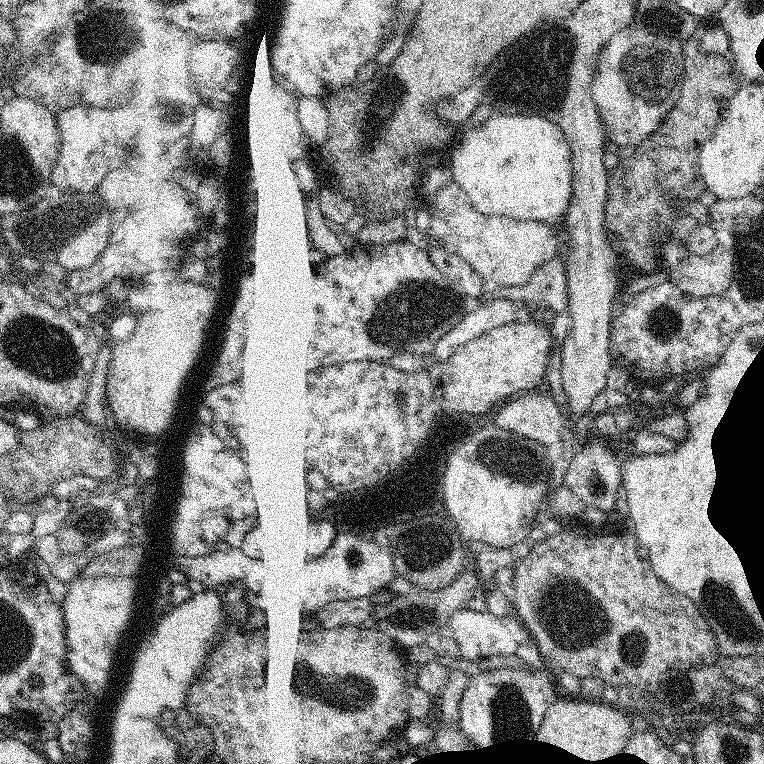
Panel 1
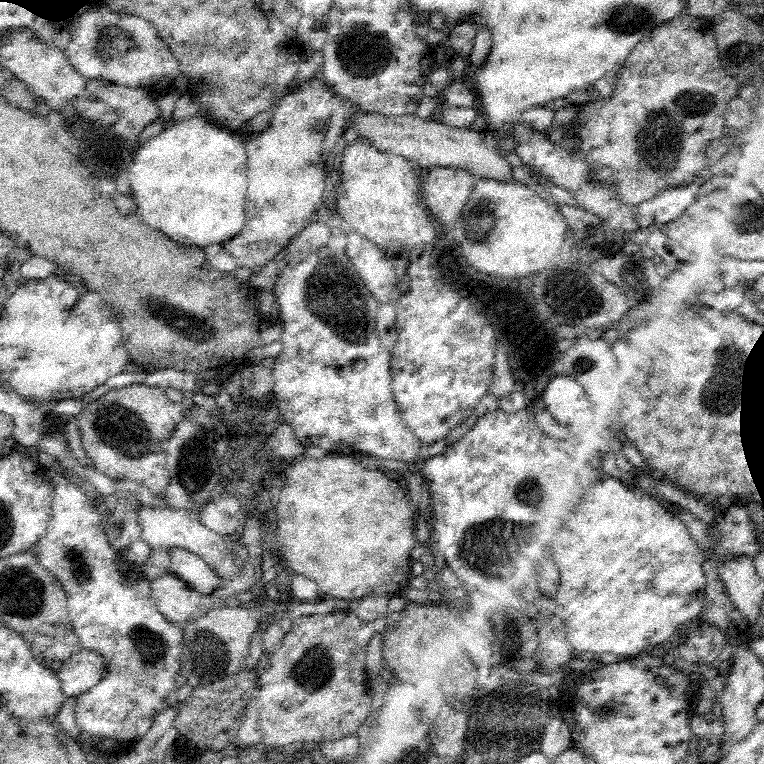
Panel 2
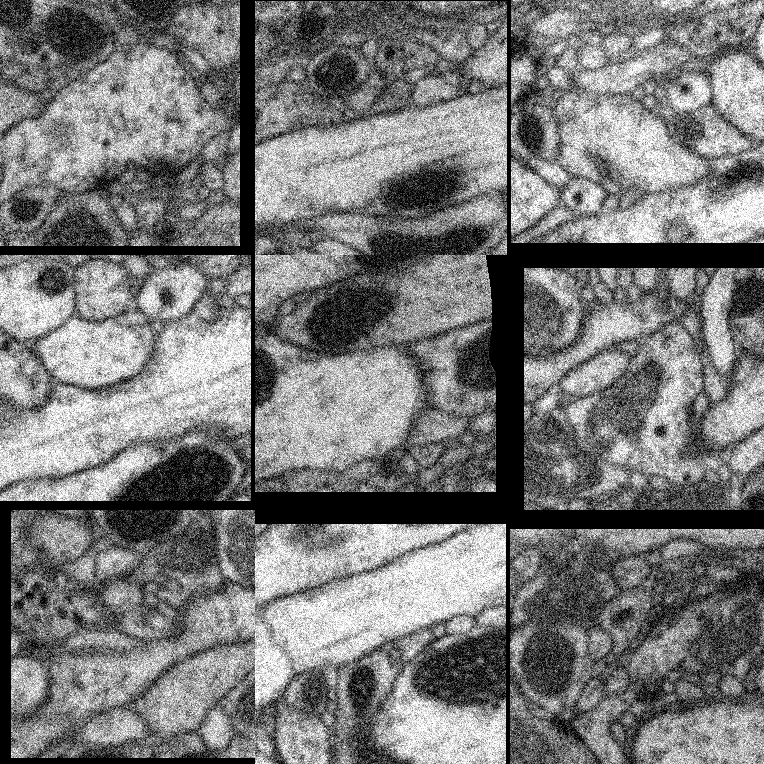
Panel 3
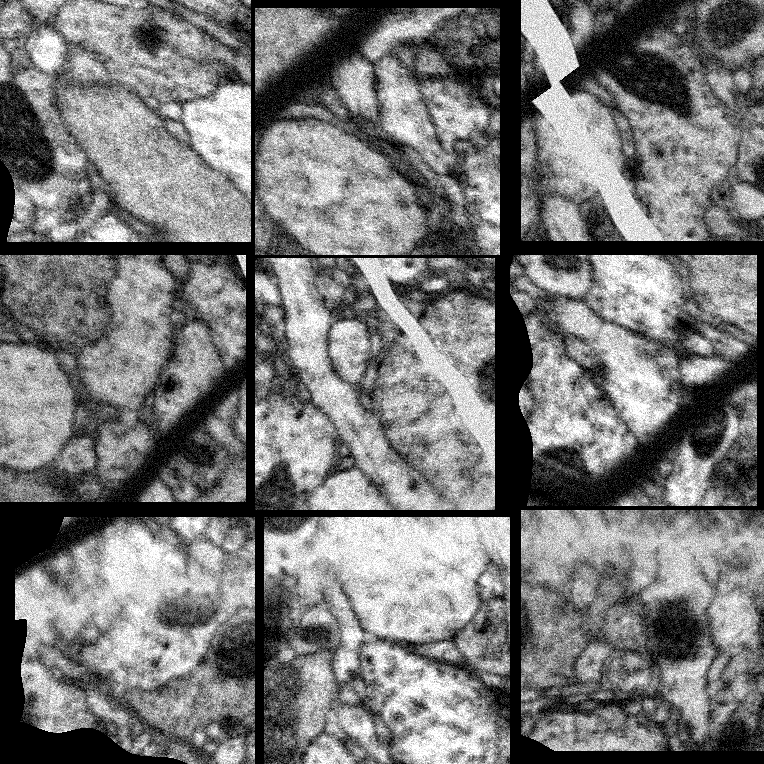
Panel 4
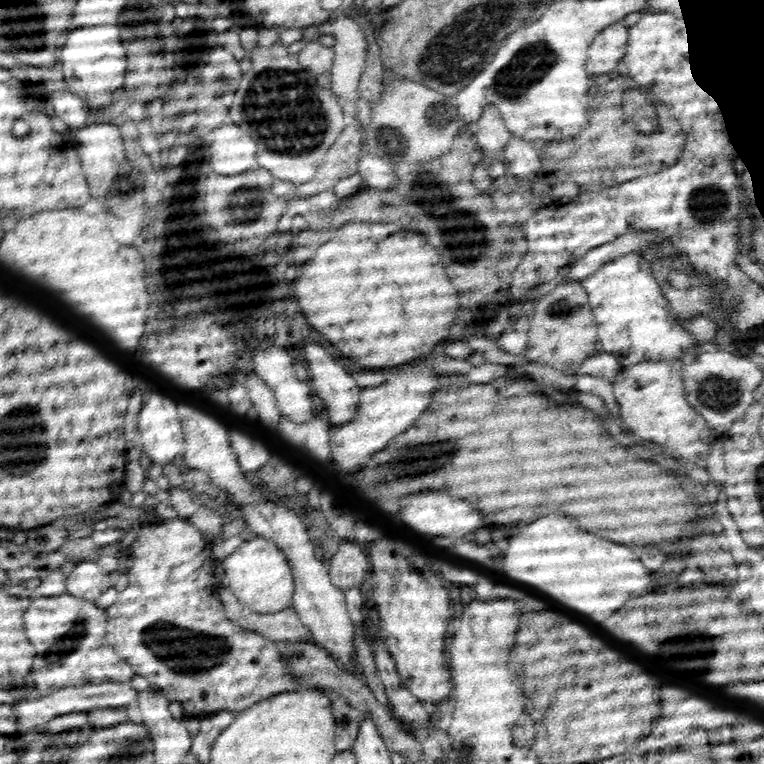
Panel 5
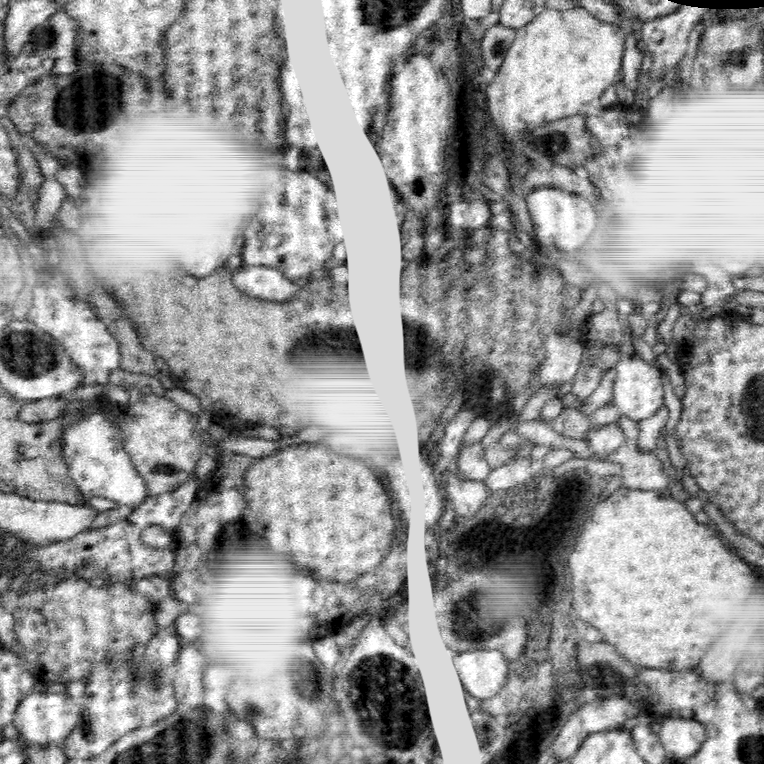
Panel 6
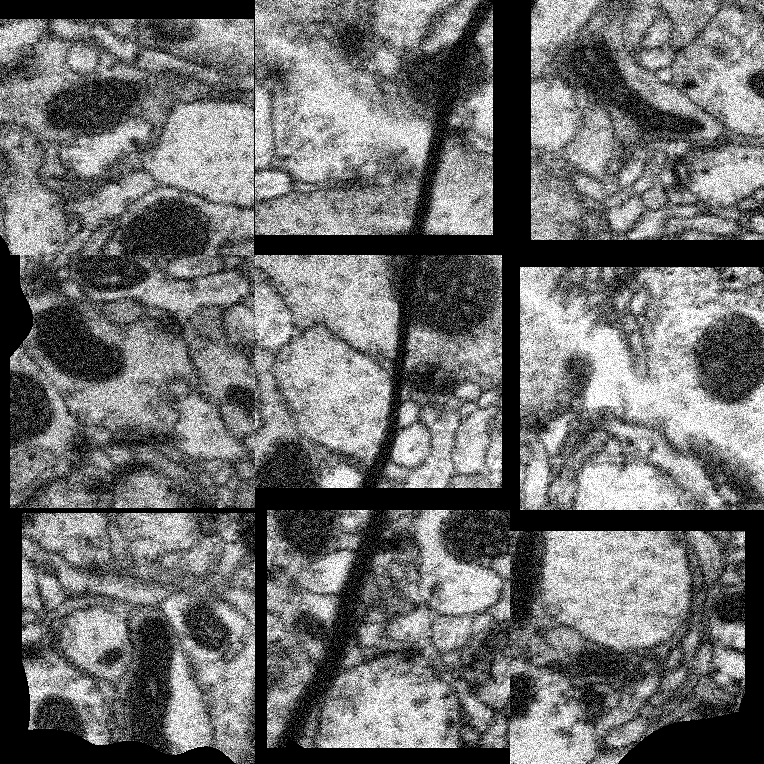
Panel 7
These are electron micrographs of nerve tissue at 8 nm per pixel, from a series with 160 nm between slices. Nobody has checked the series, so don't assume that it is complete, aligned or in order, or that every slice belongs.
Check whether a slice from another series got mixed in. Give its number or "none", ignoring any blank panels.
3

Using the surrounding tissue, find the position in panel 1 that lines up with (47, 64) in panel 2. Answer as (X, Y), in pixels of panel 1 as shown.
(624, 8)

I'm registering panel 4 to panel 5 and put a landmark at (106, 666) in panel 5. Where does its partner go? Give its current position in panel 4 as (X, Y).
(749, 107)

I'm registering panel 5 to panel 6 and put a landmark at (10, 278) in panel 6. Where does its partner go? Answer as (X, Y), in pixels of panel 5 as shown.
(736, 465)

